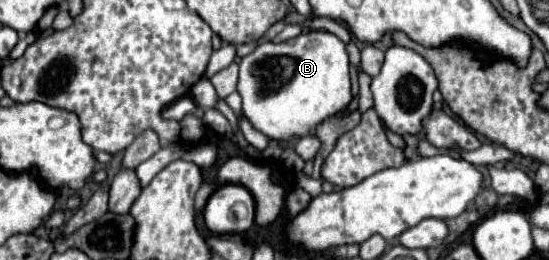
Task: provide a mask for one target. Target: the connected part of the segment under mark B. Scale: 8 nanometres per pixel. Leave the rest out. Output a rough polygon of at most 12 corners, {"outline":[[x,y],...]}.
{"outline":[[320,30],[242,58],[256,130],[304,138],[352,100],[346,46]]}

